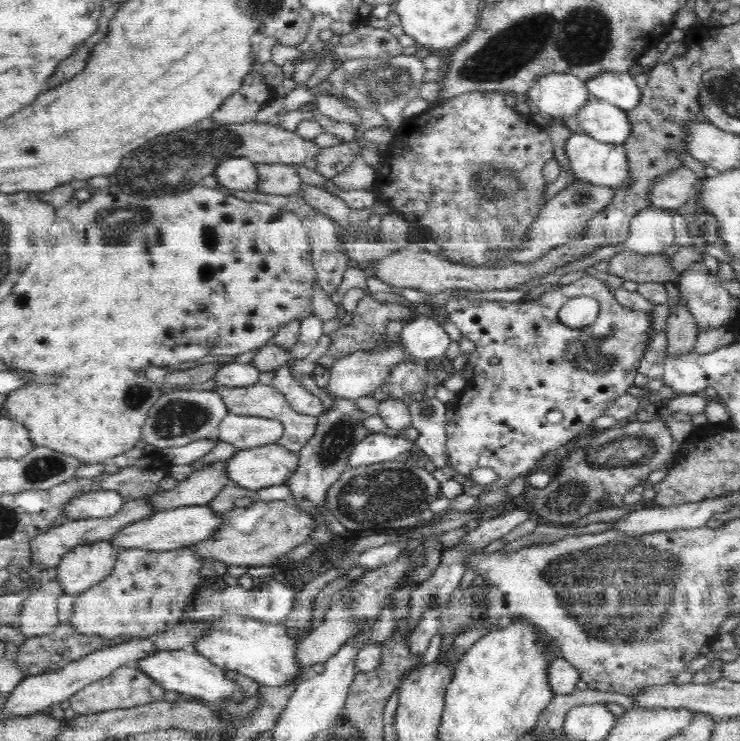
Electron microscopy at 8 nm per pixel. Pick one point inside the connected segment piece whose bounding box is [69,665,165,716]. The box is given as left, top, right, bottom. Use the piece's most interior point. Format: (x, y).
(127, 687)

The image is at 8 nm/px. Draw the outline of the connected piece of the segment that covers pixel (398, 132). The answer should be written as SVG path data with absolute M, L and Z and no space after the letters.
M474 92L468 95L461 95L453 100L448 100L448 103L444 105L431 106L428 110L420 113L418 115L414 115L413 117L408 117L403 120L403 123L394 130L393 139L390 142L390 146L392 147L392 208L393 212L397 213L401 216L402 219L405 219L409 226L414 226L414 228L422 230L422 232L428 232L430 236L432 236L432 241L434 244L438 244L443 252L443 258L447 261L458 263L461 265L468 266L482 266L490 262L490 260L500 258L506 258L506 255L510 250L514 250L514 248L518 248L522 242L526 242L528 240L528 230L530 230L530 224L534 222L536 216L540 215L540 210L542 210L542 206L546 205L546 200L544 200L544 190L546 190L546 180L544 180L544 176L542 176L542 168L544 168L544 164L550 160L550 158L554 158L555 154L553 151L553 144L551 138L548 136L548 133L542 129L542 127L538 124L538 120L535 120L532 124L528 124L528 122L524 122L524 118L522 118L522 114L518 113L515 108L506 105L504 101L504 94L496 93L496 92L488 92L488 93L480 93Z

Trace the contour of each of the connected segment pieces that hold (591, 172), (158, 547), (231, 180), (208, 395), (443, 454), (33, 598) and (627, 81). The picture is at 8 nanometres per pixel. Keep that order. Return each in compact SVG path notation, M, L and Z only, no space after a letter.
M573 132L565 144L575 178L594 185L621 186L629 166L623 143L610 144L594 140L582 132Z
M209 505L176 508L172 511L158 512L142 520L120 527L109 542L115 550L124 548L140 548L148 551L171 551L183 547L192 546L194 543L203 541L212 536L219 527L223 514L212 511Z
M232 157L223 160L213 175L227 190L251 190L257 188L257 163L246 157Z
M169 387L156 400L146 416L146 422L143 424L143 440L161 450L186 446L204 438L219 439L219 424L228 412L222 397L216 391L178 391Z
M429 396L410 400L408 405L410 414L412 415L412 428L418 430L419 436L415 444L421 448L422 454L428 456L429 461L436 466L437 469L444 468L450 464L450 457L447 451L447 408L444 402L437 397Z
M58 580L40 583L24 600L19 612L21 633L27 638L51 633L60 623L57 600L64 593Z
M603 72L585 81L588 93L625 111L640 104L641 90L628 72Z

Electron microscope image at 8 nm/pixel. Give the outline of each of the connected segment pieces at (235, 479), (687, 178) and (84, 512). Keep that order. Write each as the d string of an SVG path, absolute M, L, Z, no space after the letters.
M278 443L241 449L226 461L230 484L259 491L284 484L296 470L299 453Z
M678 167L654 179L648 198L652 207L678 209L690 200L696 173L688 167Z
M115 490L88 492L64 504L63 513L70 521L106 518L116 514L124 502L123 496Z

